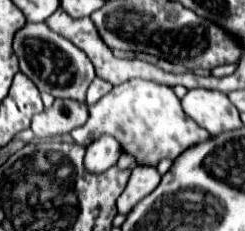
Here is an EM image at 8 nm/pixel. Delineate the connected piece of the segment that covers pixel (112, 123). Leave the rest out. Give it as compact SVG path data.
M131 79L113 87L89 109L87 123L73 129L71 137L75 139L75 143L87 147L101 133L113 135L121 143L123 151L137 157L139 165L157 165L157 161L165 157L177 159L191 145L211 137L183 113L179 99L175 97L171 87L145 79Z

